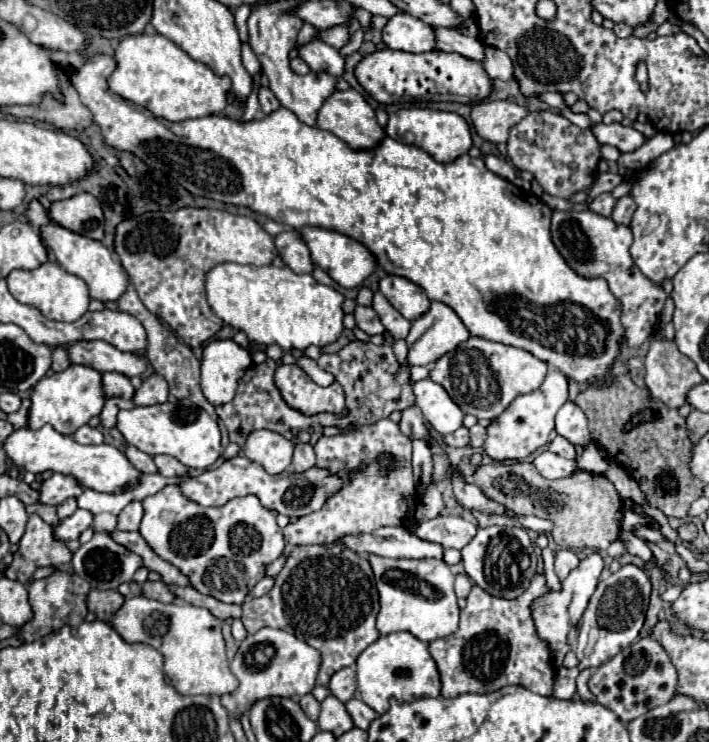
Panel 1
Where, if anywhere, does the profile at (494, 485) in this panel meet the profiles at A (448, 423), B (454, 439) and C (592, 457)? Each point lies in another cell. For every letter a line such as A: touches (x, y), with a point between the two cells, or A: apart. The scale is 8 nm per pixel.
A: apart
B: apart
C: touches (590, 472)

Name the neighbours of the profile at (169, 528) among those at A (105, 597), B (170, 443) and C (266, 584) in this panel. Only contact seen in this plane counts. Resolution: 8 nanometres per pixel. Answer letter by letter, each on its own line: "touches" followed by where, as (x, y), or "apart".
A: apart
B: apart
C: touches (253, 586)

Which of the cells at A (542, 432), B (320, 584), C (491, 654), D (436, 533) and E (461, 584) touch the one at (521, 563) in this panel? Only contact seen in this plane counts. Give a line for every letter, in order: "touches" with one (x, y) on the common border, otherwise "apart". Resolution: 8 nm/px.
A: apart
B: apart
C: touches (499, 595)
D: touches (470, 540)
E: touches (469, 578)

